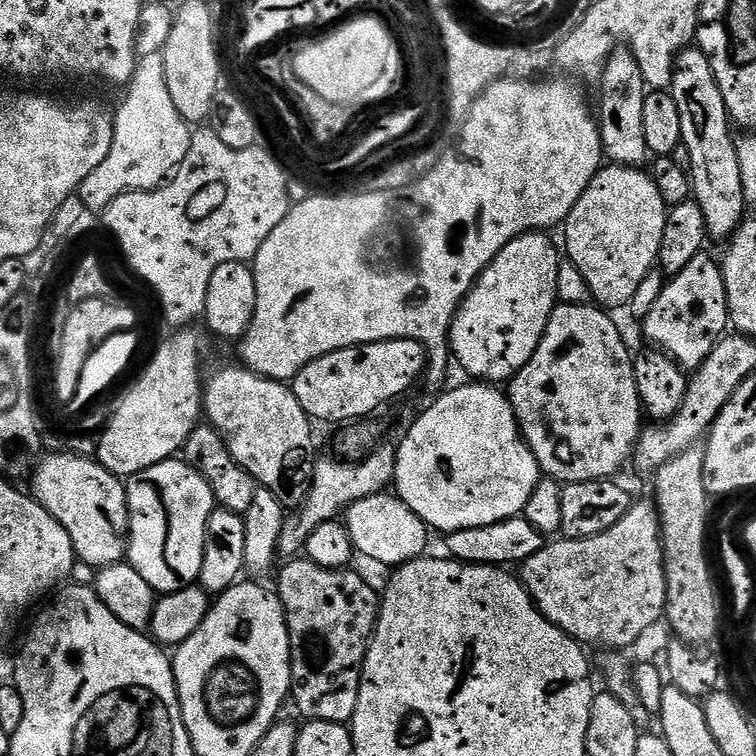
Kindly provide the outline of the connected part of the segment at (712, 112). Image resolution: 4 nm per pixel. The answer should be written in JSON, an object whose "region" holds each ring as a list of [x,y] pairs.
{"region":[[[689,46],[677,56],[670,95],[674,98],[674,106],[678,106],[681,141],[690,150],[693,197],[696,204],[702,206],[709,237],[713,241],[727,241],[746,219],[742,170],[738,166],[736,140],[732,136],[734,128],[728,119],[722,90],[718,90],[714,70],[699,47]]]}

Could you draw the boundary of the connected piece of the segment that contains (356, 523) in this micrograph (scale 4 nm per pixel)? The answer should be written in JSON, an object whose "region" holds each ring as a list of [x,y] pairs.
{"region":[[[388,492],[352,504],[344,515],[344,525],[356,552],[367,554],[391,568],[423,557],[430,535],[428,526],[398,496]]]}

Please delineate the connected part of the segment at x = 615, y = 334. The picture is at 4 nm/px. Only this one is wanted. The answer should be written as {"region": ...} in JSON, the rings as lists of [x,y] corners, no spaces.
{"region":[[[557,303],[555,310],[550,314],[546,330],[538,342],[538,350],[534,350],[530,362],[526,362],[526,366],[522,366],[522,370],[518,370],[518,374],[512,377],[510,381],[512,389],[507,389],[506,392],[508,399],[512,401],[512,409],[516,415],[516,420],[520,424],[520,434],[527,442],[528,449],[534,454],[541,473],[561,485],[573,484],[574,482],[590,482],[591,480],[607,480],[615,477],[617,475],[615,472],[627,460],[629,463],[633,459],[636,441],[639,440],[642,431],[642,423],[640,424],[640,420],[642,421],[642,409],[638,398],[638,390],[636,389],[634,370],[632,369],[634,356],[633,353],[628,353],[628,348],[624,345],[624,340],[620,337],[620,332],[616,329],[615,322],[608,316],[611,315],[607,311],[601,310],[591,303]]]}

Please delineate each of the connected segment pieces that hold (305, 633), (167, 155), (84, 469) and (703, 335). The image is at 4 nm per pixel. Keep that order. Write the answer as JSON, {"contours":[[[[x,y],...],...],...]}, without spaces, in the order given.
{"contours":[[[[296,558],[285,564],[288,565],[280,572],[278,595],[284,607],[290,638],[291,703],[296,703],[296,708],[304,715],[305,721],[321,720],[348,724],[358,706],[360,673],[364,670],[364,659],[368,657],[368,646],[372,643],[376,619],[380,616],[381,597],[347,567],[324,569],[307,558]]],[[[163,51],[148,52],[136,61],[135,74],[132,83],[127,85],[128,97],[120,104],[120,109],[115,109],[112,125],[114,126],[114,142],[110,146],[110,154],[106,154],[106,162],[82,182],[78,195],[87,206],[89,213],[100,214],[104,209],[127,192],[151,192],[160,187],[171,177],[186,158],[186,150],[190,150],[193,129],[187,120],[174,110],[174,101],[170,99],[170,89],[166,86],[166,62]]],[[[65,450],[58,452],[57,456],[45,455],[37,463],[30,477],[32,499],[38,501],[60,523],[66,534],[70,534],[76,559],[81,565],[89,564],[92,570],[99,570],[121,563],[128,554],[128,490],[125,481],[103,468],[95,458],[78,456]]],[[[702,251],[690,258],[686,270],[665,283],[658,302],[654,302],[650,314],[642,318],[644,336],[652,343],[649,345],[671,356],[685,370],[700,368],[730,328],[724,274],[721,265],[717,261],[715,264],[708,255]]]]}

